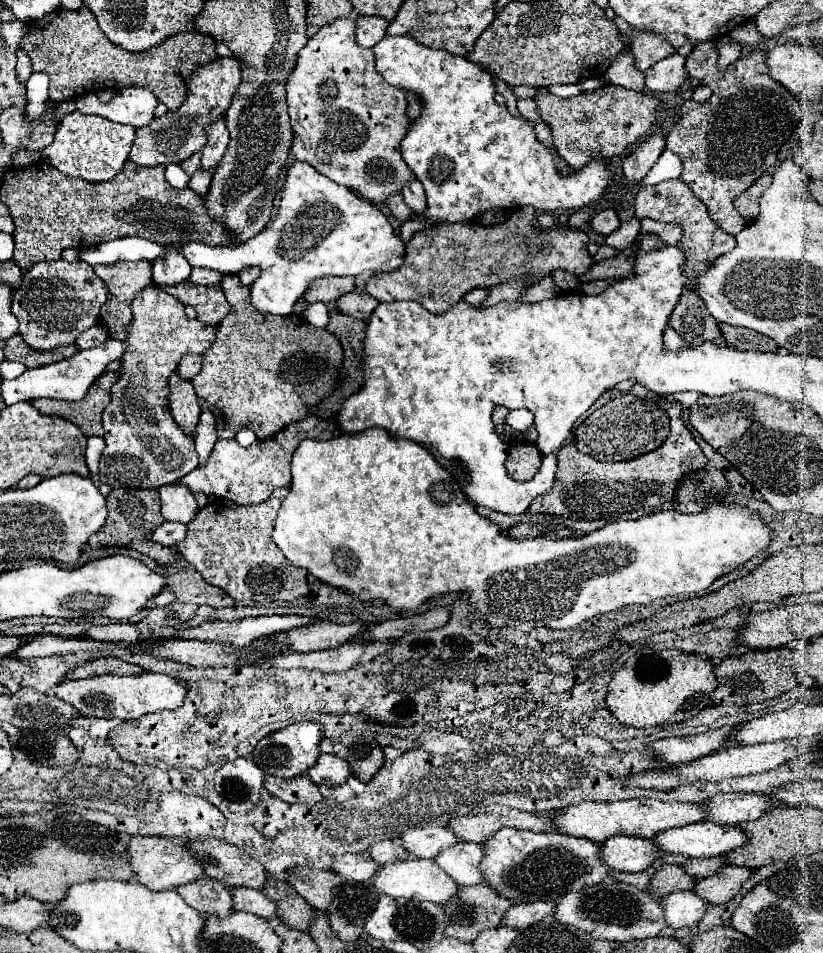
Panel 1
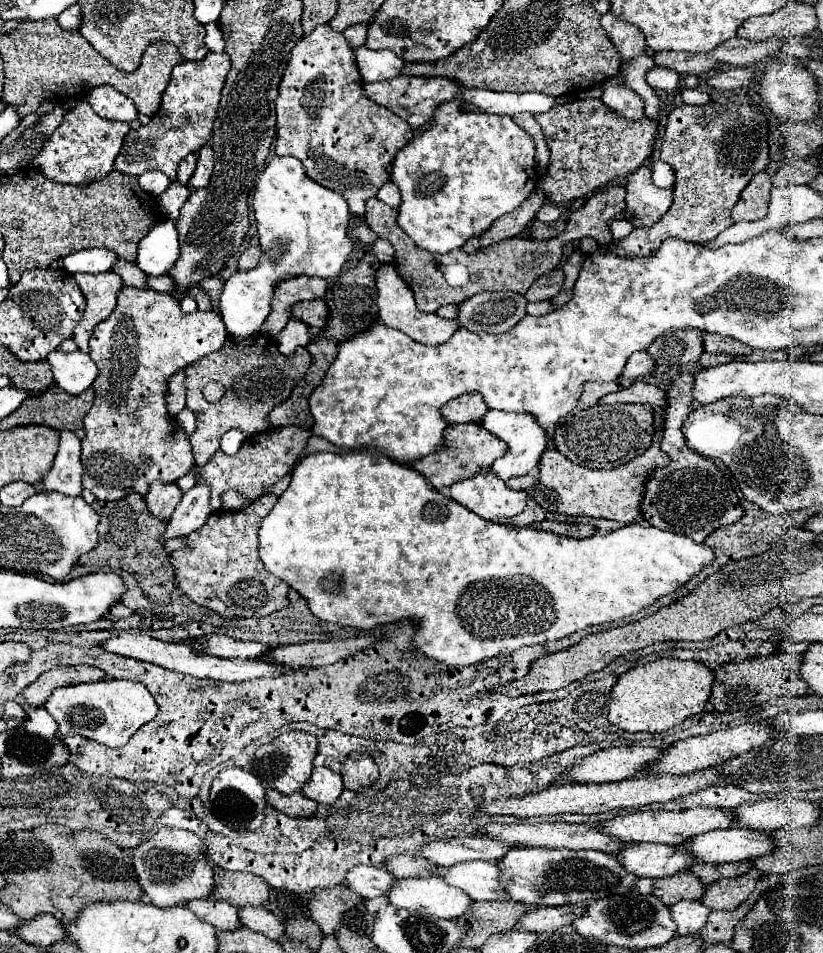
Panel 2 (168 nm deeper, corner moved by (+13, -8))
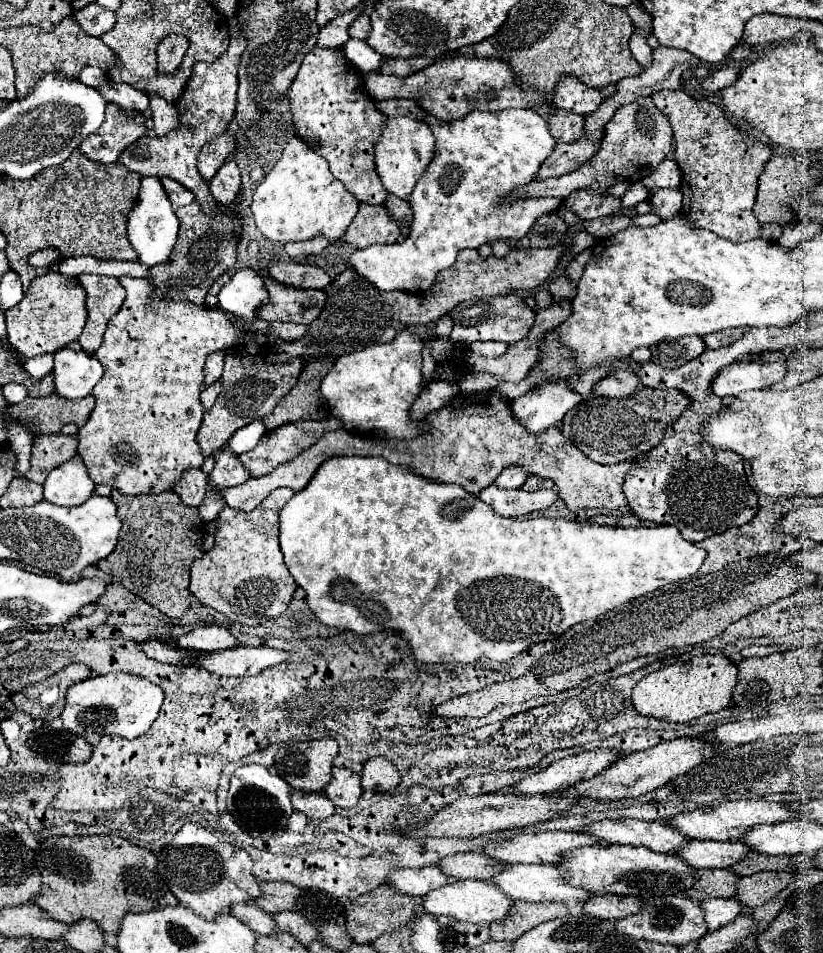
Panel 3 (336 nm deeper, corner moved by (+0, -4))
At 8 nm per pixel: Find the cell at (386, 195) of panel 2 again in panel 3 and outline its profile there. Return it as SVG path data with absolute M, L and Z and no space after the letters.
M389 117L387 127L383 129L379 143L375 145L375 169L385 189L391 195L407 199L419 177L425 173L425 167L433 157L433 147L435 147L435 137L427 123L413 121L409 117Z

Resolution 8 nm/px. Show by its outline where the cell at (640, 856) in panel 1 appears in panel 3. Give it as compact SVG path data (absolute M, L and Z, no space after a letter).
M689 839L683 849L677 849L675 855L687 861L693 869L721 869L731 867L751 853L741 841L699 841Z

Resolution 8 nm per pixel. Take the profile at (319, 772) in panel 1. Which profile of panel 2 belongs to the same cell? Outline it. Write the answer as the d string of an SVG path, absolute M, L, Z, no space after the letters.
M314 767L312 777L302 787L302 793L322 805L332 805L342 793L342 775L330 771L328 767Z

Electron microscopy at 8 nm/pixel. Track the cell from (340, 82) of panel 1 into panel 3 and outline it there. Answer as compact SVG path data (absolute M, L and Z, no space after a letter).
M313 47L289 89L289 107L295 123L297 139L305 141L315 153L327 159L329 171L347 185L361 203L379 205L387 191L375 173L375 141L387 121L387 115L377 109L377 101L363 87L363 75L353 69L341 47Z

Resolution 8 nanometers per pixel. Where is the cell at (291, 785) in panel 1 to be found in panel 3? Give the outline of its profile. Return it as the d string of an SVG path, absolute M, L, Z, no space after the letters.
M293 791L291 803L297 811L305 813L309 819L327 819L335 813L335 805L329 801L329 797L325 793Z

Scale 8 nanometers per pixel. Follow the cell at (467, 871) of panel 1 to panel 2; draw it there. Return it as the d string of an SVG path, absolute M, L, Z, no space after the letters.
M466 861L462 865L452 865L444 875L448 885L466 891L474 901L506 901L510 899L502 881L498 863L486 861Z

